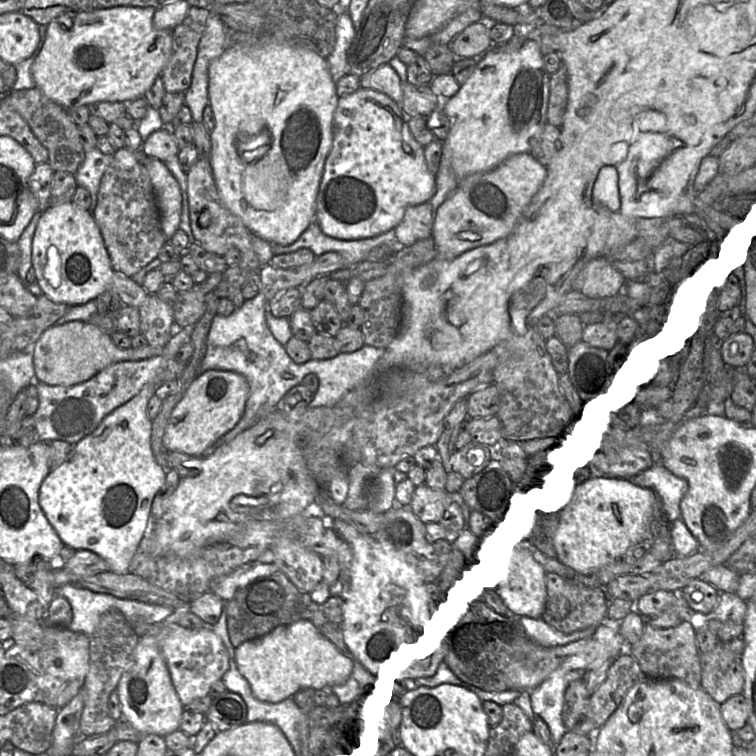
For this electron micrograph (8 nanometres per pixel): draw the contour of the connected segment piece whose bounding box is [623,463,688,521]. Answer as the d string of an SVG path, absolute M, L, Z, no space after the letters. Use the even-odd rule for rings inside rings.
M654 463L635 476L623 479L653 491L671 521L681 519L680 501L688 489L685 479L674 475L661 463Z

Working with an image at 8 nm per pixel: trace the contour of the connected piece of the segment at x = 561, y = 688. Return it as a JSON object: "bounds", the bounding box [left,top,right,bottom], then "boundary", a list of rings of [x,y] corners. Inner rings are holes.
{"bounds":[530,669,585,748],"boundary":[[[585,669],[555,670],[541,684],[530,690],[531,707],[535,715],[547,724],[553,748],[567,731],[562,719],[564,694],[568,685],[581,680]]]}

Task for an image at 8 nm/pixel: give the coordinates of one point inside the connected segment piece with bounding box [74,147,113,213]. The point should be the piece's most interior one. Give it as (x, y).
(89, 174)

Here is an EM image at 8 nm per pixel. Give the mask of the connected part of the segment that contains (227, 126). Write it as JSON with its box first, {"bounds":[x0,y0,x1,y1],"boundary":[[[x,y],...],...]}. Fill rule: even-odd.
{"bounds":[208,45,339,244],"boundary":[[[232,45],[229,46],[220,57],[212,61],[209,66],[208,74],[209,105],[212,107],[215,119],[215,126],[210,134],[210,166],[220,199],[224,206],[234,215],[238,216],[253,234],[271,244],[292,244],[311,223],[316,221],[317,194],[325,160],[332,147],[333,115],[339,98],[336,94],[336,83],[333,81],[330,74],[327,59],[321,57],[314,51],[288,45]],[[263,130],[269,135],[269,150],[262,157],[252,162],[244,162],[237,149],[238,140],[242,137],[251,137]]]}

